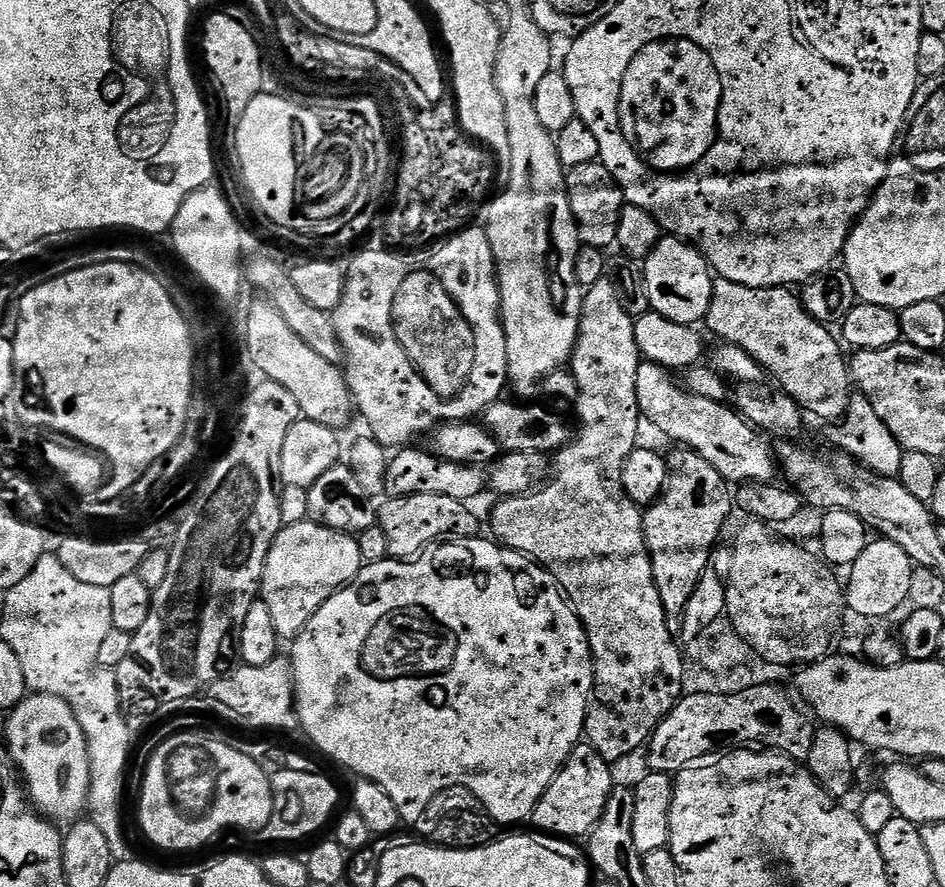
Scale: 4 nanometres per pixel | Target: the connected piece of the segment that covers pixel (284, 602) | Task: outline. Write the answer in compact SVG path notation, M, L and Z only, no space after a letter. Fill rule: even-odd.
M309 519L283 525L268 551L259 594L270 610L274 630L278 630L281 641L295 640L306 622L318 614L322 602L352 581L364 565L355 535L330 530Z

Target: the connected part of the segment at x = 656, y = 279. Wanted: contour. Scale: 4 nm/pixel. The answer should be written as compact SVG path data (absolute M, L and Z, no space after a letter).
M665 235L642 262L644 285L651 311L670 318L670 322L699 325L707 317L712 297L714 273L708 260L693 244Z

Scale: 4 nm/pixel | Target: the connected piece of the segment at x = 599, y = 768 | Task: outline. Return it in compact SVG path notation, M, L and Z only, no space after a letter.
M581 742L570 754L570 758L560 767L560 773L550 782L546 794L534 806L530 817L533 829L556 838L587 837L595 828L606 810L606 802L610 798L614 781L609 761L598 754L591 744Z

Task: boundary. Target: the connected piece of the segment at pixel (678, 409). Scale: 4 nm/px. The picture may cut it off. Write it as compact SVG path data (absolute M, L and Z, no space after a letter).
M642 362L638 366L638 406L641 417L647 423L649 420L662 435L677 440L677 445L702 454L702 458L706 458L706 462L710 462L729 485L749 485L752 481L773 483L777 479L775 476L778 476L778 461L773 445L768 445L763 440L765 437L735 407L727 403L710 402L710 398L698 398L677 381L676 385L672 376L669 369L657 364Z

